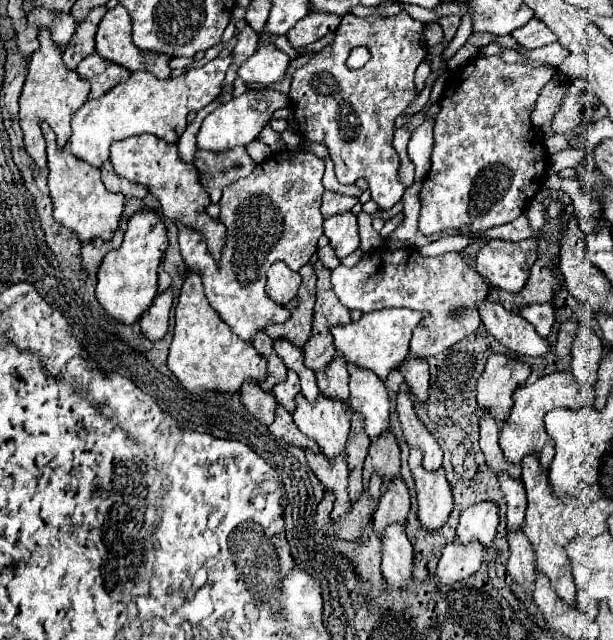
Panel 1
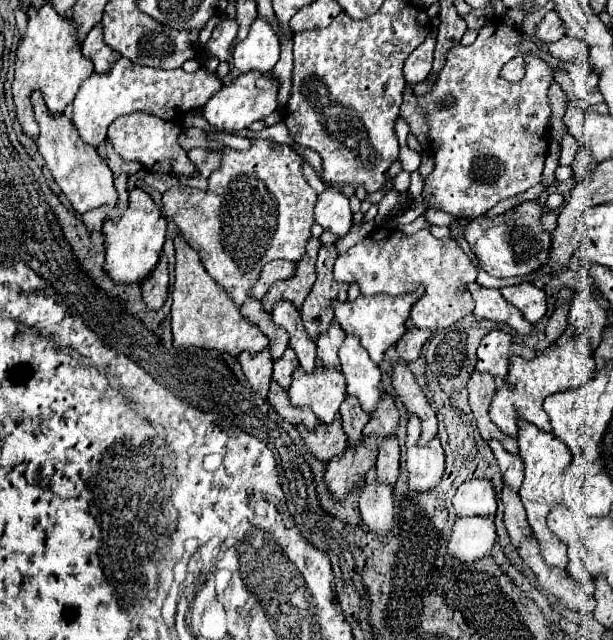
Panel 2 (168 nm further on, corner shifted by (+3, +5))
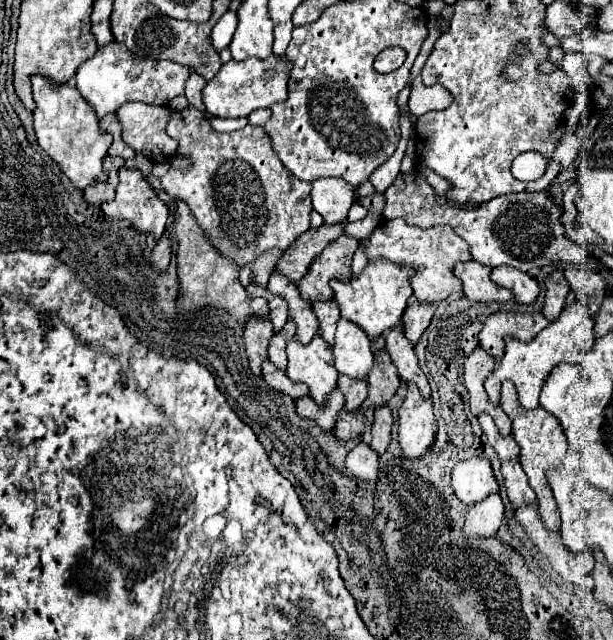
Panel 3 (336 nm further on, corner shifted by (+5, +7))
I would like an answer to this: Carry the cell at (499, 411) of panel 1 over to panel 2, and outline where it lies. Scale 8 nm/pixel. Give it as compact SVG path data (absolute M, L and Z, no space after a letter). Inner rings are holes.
M493 329L489 331L489 335L485 335L477 349L477 369L491 373L493 377L505 377L509 371L511 355L531 359L535 351L529 349L525 343L517 343L507 331Z

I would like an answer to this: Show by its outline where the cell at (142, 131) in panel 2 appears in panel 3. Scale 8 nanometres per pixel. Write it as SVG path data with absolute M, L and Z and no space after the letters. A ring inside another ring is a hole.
M127 103L117 109L117 119L123 129L123 141L129 145L135 153L145 155L149 161L169 161L177 151L177 141L173 141L165 133L165 125L171 117L169 107L155 107L155 105L143 105L143 103Z

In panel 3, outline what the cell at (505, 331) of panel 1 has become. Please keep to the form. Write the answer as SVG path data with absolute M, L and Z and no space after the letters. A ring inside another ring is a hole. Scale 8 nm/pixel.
M469 261L469 263L459 263L455 265L453 271L461 281L463 281L463 291L465 297L469 301L477 301L477 303L509 303L513 301L511 293L507 293L507 289L499 289L491 279L491 269L477 263L477 261Z

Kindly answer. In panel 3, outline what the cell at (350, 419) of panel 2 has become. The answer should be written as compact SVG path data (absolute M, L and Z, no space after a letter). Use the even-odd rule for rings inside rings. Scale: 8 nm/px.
M339 377L337 389L345 395L345 409L349 413L357 411L361 403L367 399L367 381L355 381L351 377Z

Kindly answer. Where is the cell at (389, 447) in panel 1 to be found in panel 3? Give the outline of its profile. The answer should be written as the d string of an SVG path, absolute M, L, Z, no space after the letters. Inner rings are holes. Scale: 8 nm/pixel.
M385 351L375 355L375 365L367 377L367 383L369 383L369 397L363 403L363 411L385 407L395 395L397 387L401 385L397 369Z

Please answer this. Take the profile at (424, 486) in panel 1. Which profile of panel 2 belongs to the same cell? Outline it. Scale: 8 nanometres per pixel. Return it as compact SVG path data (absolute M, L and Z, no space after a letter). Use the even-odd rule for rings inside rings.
M409 415L407 421L407 477L409 487L413 491L429 491L433 489L443 475L445 455L439 443L439 437L433 437L427 445L419 445L421 437L421 421L417 415Z

